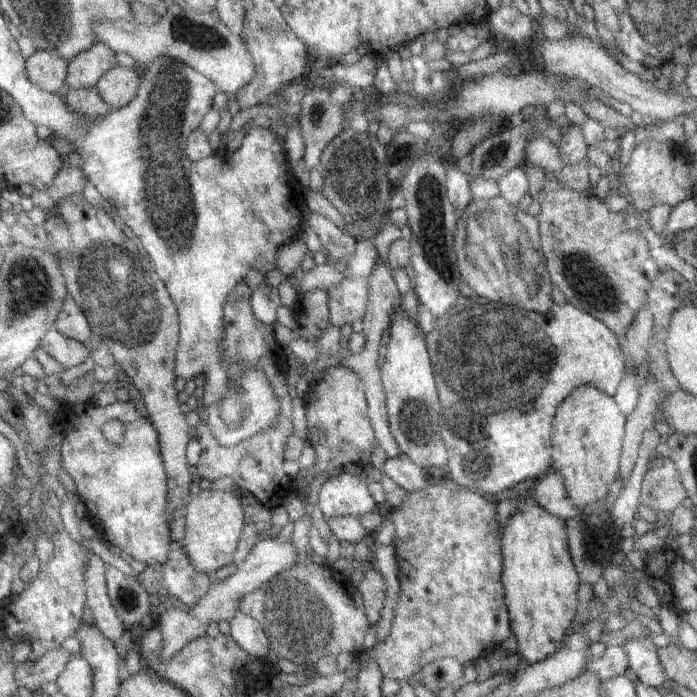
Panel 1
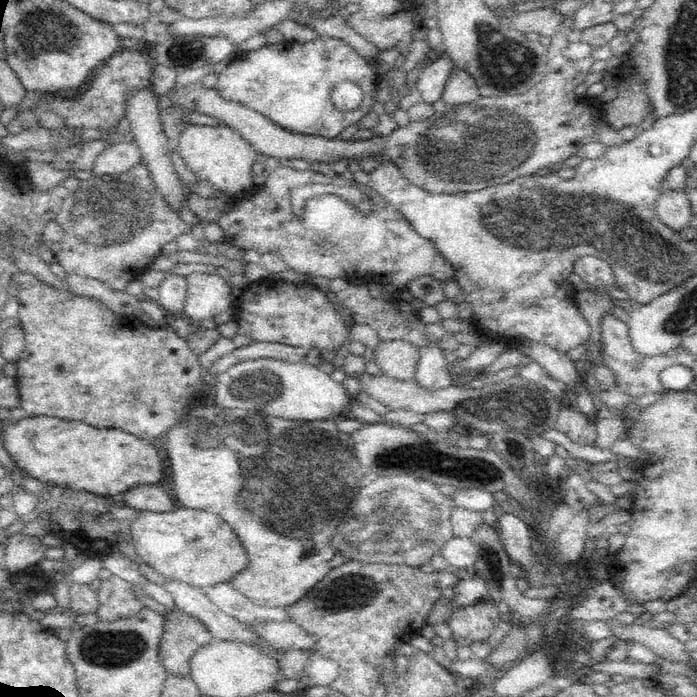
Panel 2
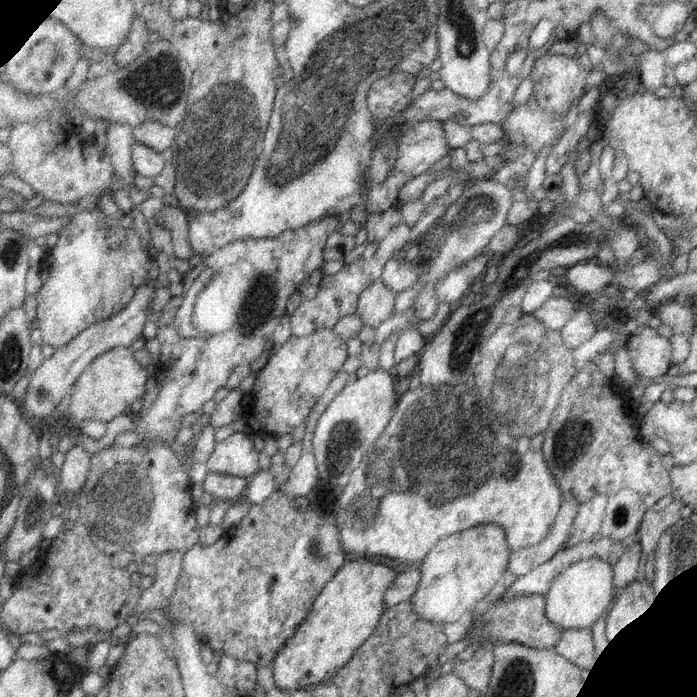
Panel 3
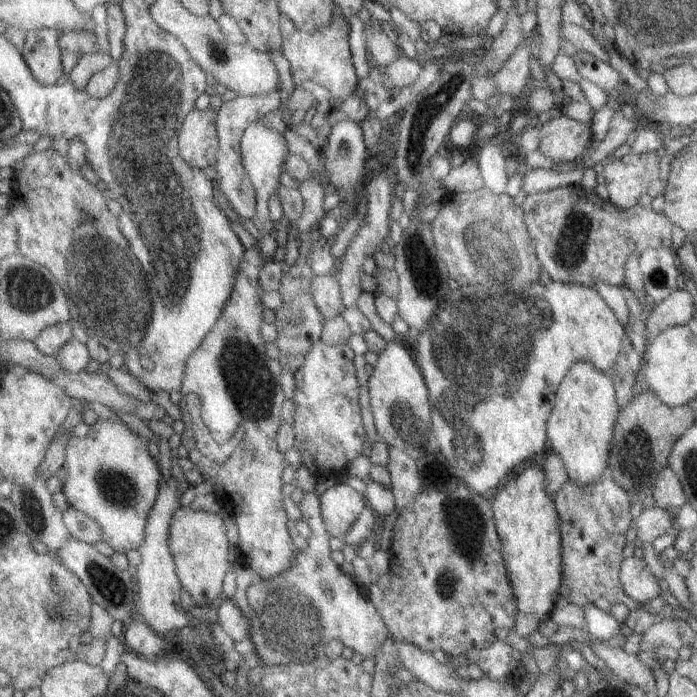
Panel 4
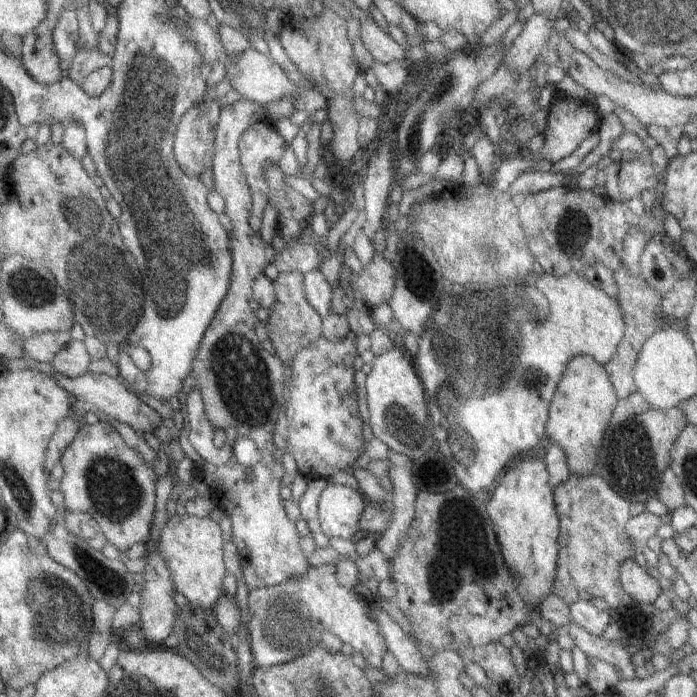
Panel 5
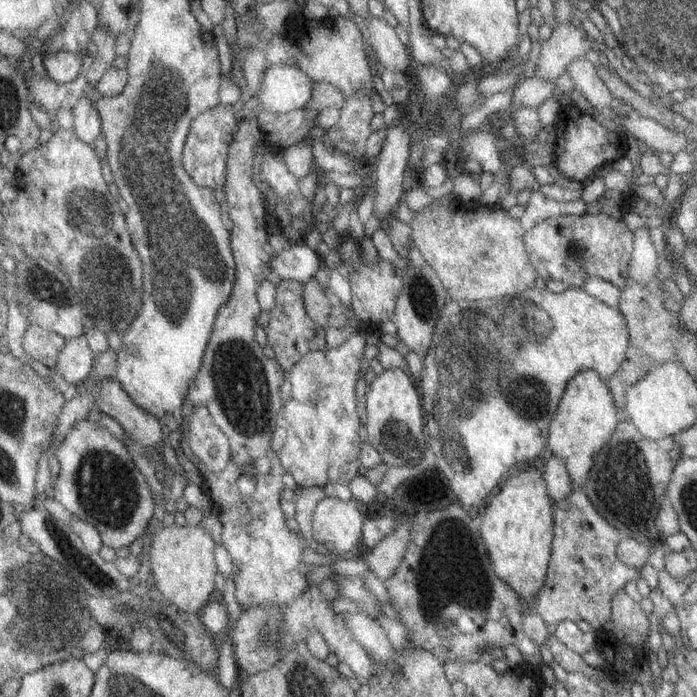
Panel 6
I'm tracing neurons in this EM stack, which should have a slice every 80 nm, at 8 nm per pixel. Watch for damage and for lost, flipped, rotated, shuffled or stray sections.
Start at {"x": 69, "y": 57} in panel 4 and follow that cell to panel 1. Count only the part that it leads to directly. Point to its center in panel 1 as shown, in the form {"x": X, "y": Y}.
{"x": 85, "y": 71}

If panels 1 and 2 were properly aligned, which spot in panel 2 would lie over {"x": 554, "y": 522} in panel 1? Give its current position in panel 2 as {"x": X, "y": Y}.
{"x": 119, "y": 488}

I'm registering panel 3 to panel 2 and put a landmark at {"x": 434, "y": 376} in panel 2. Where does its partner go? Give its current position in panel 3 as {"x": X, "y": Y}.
{"x": 411, "y": 284}

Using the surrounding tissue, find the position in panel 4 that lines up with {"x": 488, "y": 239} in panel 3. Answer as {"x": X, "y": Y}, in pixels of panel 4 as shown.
{"x": 372, "y": 173}

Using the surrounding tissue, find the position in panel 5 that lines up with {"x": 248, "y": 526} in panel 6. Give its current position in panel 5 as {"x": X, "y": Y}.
{"x": 252, "y": 519}

